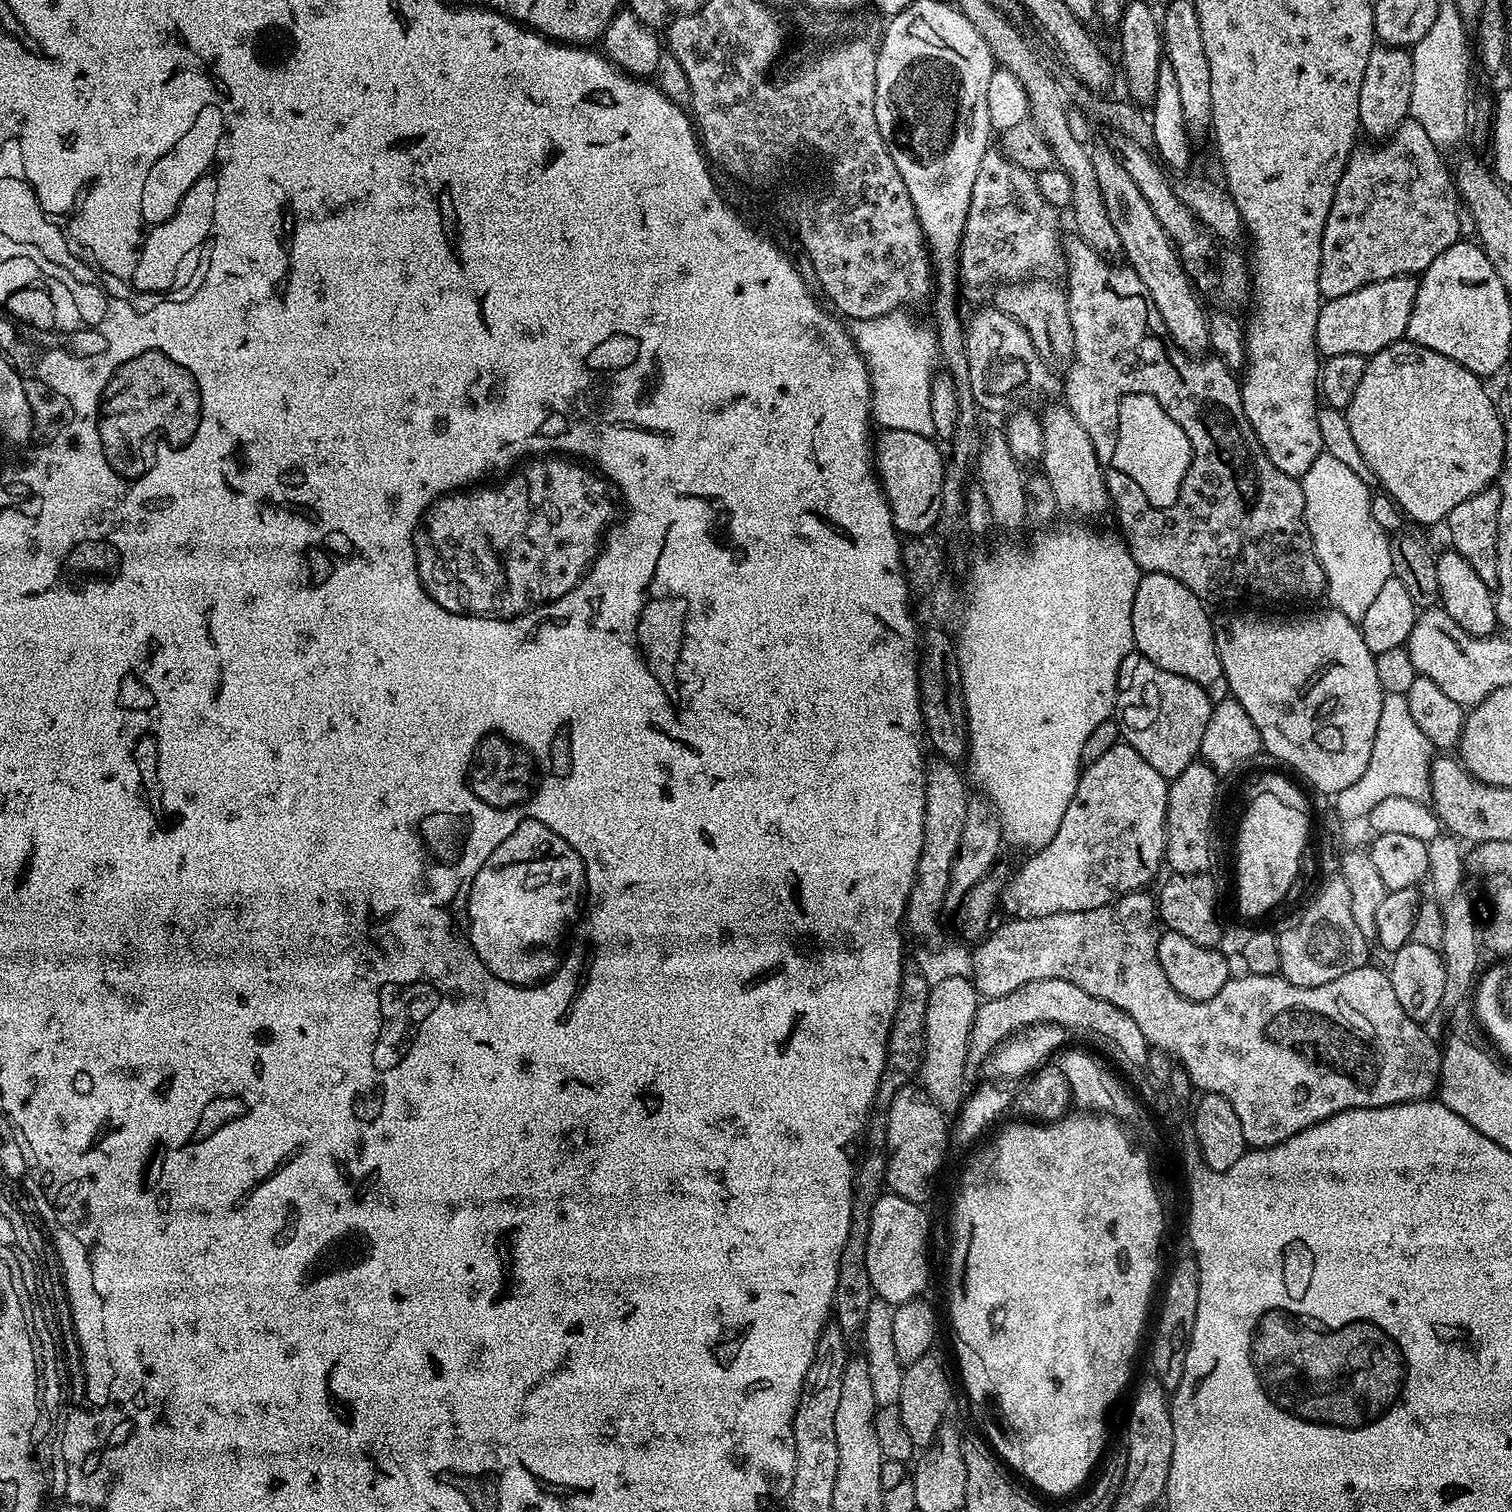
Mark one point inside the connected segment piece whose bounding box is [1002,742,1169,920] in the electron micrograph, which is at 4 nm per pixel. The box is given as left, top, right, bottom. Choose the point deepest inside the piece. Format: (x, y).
(1111, 842)

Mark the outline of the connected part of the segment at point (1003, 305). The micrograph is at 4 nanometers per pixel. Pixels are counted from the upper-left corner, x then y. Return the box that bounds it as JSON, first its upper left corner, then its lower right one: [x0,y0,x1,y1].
[995,278,1074,362]

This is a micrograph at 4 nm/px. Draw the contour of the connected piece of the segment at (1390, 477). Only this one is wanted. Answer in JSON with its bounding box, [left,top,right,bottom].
[1346,338,1504,524]

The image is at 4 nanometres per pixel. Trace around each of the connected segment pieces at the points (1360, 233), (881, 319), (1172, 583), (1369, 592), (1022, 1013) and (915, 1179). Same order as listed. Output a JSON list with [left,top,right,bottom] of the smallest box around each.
[[1318,120,1462,300],[850,310,938,436],[1132,572,1229,702],[1302,451,1392,622],[964,978,1150,1086],[886,1086,950,1205]]

